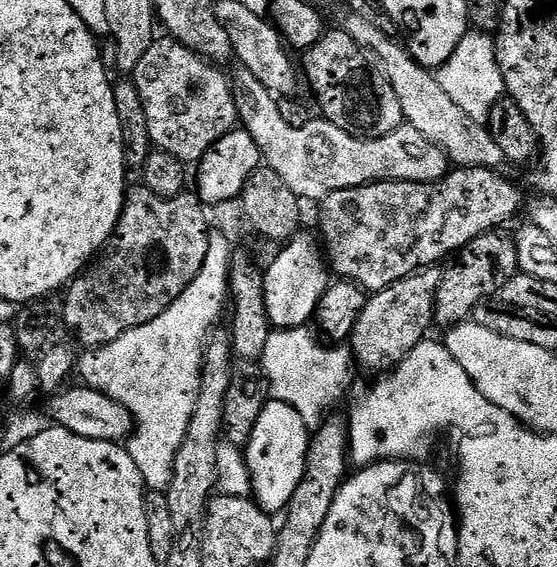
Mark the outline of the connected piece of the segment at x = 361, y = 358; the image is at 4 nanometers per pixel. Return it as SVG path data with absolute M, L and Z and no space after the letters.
M406 278L395 282L382 292L372 293L365 301L363 314L351 337L351 351L356 363L373 372L384 373L406 360L425 339L425 331L434 327L437 311L437 285L434 280Z

